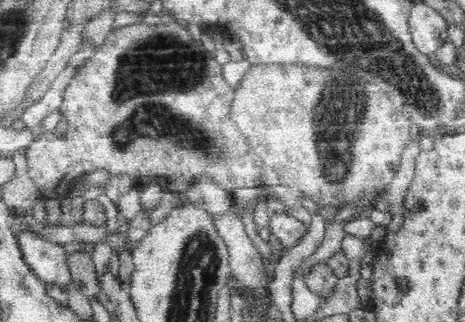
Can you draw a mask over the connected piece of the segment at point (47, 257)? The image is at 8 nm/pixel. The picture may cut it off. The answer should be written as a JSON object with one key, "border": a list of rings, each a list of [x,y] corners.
{"border":[[[34,233],[19,235],[17,240],[25,261],[40,279],[63,290],[72,289],[72,274],[63,245],[50,243]]]}

